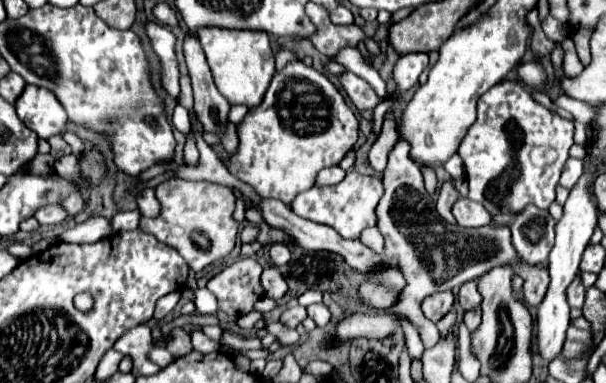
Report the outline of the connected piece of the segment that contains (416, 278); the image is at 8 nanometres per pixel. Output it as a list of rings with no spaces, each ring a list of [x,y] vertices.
[[[397,141],[389,151],[387,169],[383,173],[385,193],[377,205],[377,227],[385,237],[385,257],[397,259],[407,279],[395,309],[407,315],[407,319],[419,329],[425,349],[431,349],[439,341],[439,331],[427,317],[419,317],[423,297],[435,291],[455,289],[471,279],[481,279],[487,271],[501,265],[515,267],[517,251],[511,243],[511,225],[489,223],[477,229],[465,229],[441,219],[435,201],[425,191],[421,169],[407,159],[407,151],[407,141]]]

